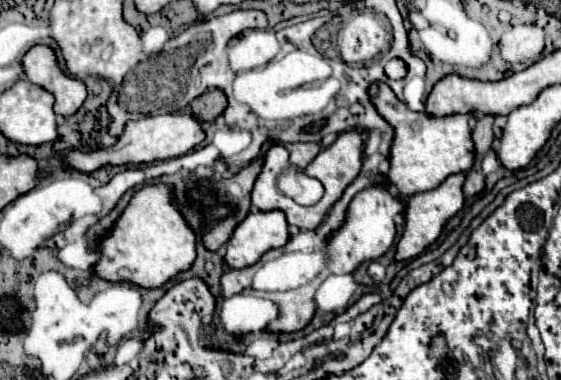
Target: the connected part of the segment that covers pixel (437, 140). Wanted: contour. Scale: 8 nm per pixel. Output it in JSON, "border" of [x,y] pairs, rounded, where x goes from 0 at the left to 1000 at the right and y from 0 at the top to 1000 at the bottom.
{"border":[[[665,216],[654,232],[658,263],[668,289],[701,337],[701,379],[693,389],[693,453],[690,474],[708,495],[711,516],[736,516],[779,495],[797,463],[832,453],[843,437],[843,374],[836,311],[840,300],[811,300],[793,311],[772,311],[758,295],[729,289],[686,216]]]}

